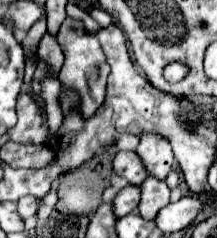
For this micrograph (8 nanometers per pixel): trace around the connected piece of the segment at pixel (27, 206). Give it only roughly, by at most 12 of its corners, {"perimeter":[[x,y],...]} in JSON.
{"perimeter":[[21,198],[17,212],[21,220],[35,216],[41,204],[37,198]]}

